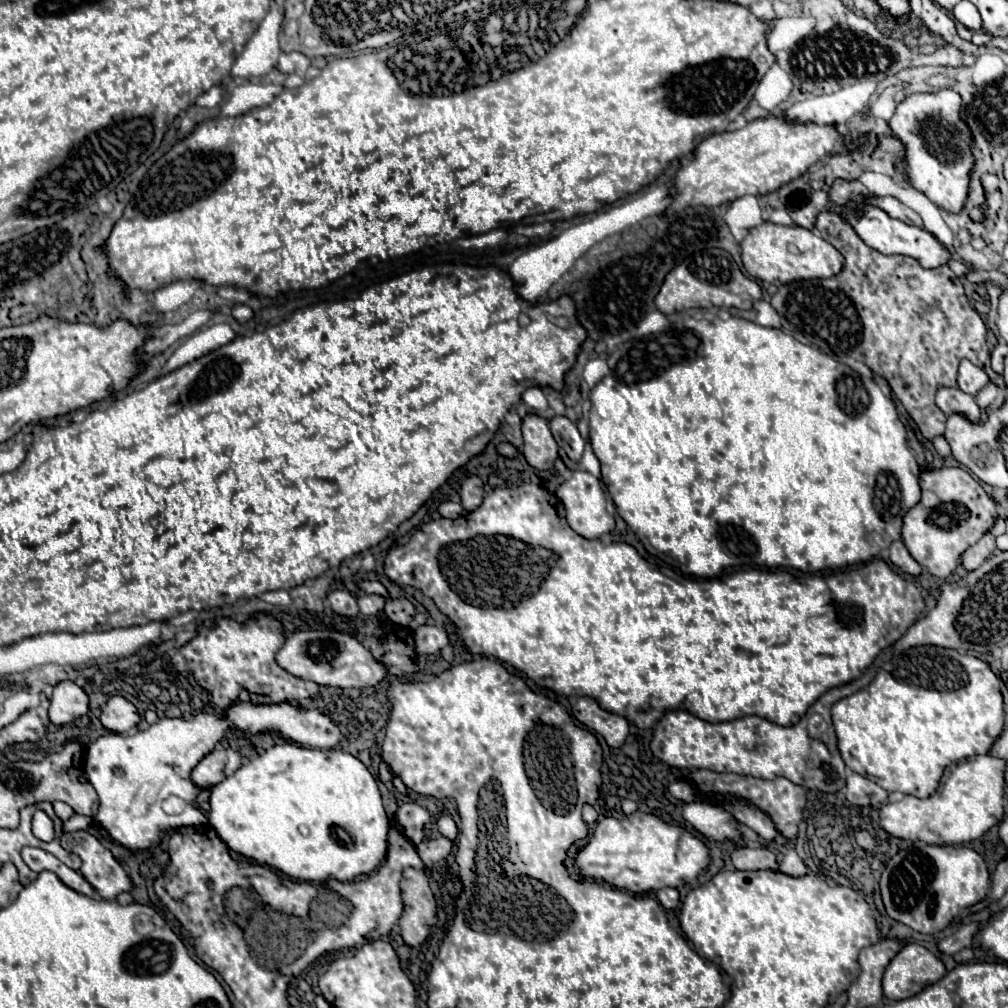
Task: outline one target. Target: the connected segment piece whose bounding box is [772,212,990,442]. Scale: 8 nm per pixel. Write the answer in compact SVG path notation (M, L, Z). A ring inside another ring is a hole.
M822 212L816 220L816 230L844 256L844 270L838 276L826 280L802 280L780 286L772 296L772 306L782 318L782 330L828 356L848 356L866 364L876 376L884 376L894 398L904 404L910 418L920 428L924 440L932 442L936 436L944 434L946 426L946 416L934 404L936 392L940 388L956 386L958 364L962 358L972 360L972 364L980 368L990 360L990 350L986 344L988 330L980 314L972 308L960 278L948 266L924 270L908 256L880 254L864 244L856 230L834 212Z

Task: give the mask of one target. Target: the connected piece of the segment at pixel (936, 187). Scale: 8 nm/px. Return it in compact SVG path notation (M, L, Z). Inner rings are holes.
M948 88L934 94L912 94L896 106L890 120L892 132L906 146L906 172L912 186L948 212L960 212L968 194L968 174L974 164L970 130L960 120L960 102L960 94Z

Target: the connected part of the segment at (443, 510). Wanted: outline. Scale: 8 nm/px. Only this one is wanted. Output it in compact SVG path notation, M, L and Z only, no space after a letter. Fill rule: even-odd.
M442 502L442 504L438 506L438 512L440 512L444 518L450 518L450 520L456 520L456 518L460 518L460 516L466 514L464 508L460 508L460 504L456 504L456 502Z

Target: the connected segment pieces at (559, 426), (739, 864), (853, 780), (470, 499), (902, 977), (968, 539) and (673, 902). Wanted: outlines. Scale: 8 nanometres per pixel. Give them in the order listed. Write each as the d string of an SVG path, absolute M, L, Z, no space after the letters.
M556 416L550 420L550 430L552 430L554 440L566 452L566 456L572 462L580 462L580 458L584 454L584 440L582 440L576 424L564 416Z
M738 848L732 852L736 870L778 870L774 852L766 848Z
M850 772L846 780L846 798L854 806L880 806L888 800L888 792L876 782Z
M470 476L470 478L462 484L460 496L462 496L462 506L464 506L468 512L476 510L476 508L482 504L482 500L484 500L484 482L482 482L478 476Z
M906 944L884 972L884 996L888 1000L910 998L938 982L944 974L944 964L932 952L920 944Z
M940 468L940 470L922 470L920 474L920 488L922 488L922 500L908 510L908 514L904 516L904 526L902 526L902 540L904 546L908 548L910 556L922 566L926 568L930 574L938 576L938 578L948 578L956 566L960 564L960 556L962 552L972 544L978 542L996 522L998 512L996 512L996 504L992 502L992 498L984 492L984 488L962 468Z
M660 888L656 892L656 898L658 902L664 906L664 908L676 908L680 904L680 898L678 898L678 890L674 888Z

